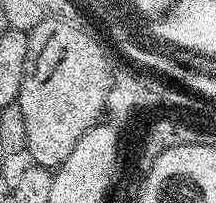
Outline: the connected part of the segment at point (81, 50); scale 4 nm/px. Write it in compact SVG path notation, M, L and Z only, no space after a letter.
M46 23L29 34L24 80L17 100L26 121L26 153L35 164L55 169L96 119L110 87L110 67L100 47L68 25Z

